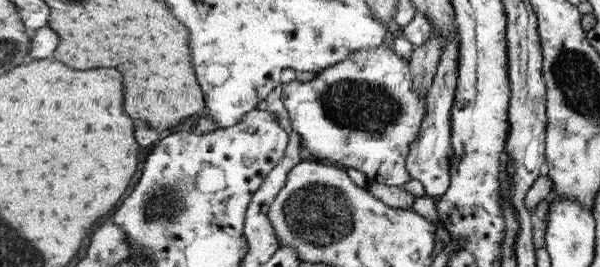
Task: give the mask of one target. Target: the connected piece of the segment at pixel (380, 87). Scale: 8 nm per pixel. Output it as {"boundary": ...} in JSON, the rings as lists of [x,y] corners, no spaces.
{"boundary":[[[381,43],[377,48],[362,48],[355,51],[353,55],[342,60],[339,64],[317,73],[311,81],[303,82],[295,79],[282,85],[282,101],[285,102],[286,110],[290,114],[290,122],[294,132],[302,137],[305,152],[309,152],[313,158],[325,158],[323,161],[326,163],[332,163],[343,168],[355,168],[359,172],[363,172],[372,182],[387,184],[387,186],[402,186],[411,179],[406,160],[410,154],[411,144],[418,139],[419,132],[422,131],[423,123],[426,120],[428,114],[426,100],[427,96],[419,95],[419,91],[414,88],[414,75],[410,68],[409,58],[399,56],[384,43]]]}

